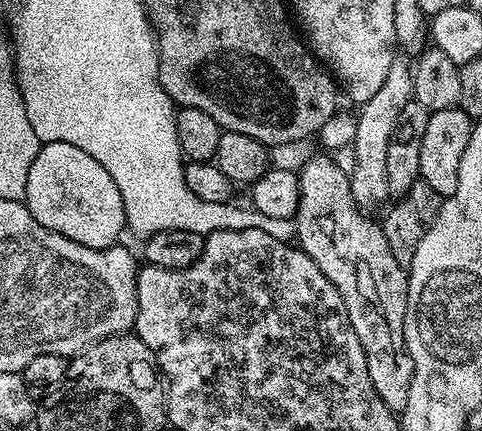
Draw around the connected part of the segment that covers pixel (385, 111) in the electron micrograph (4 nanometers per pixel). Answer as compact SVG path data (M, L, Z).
M397 56L390 64L390 72L386 72L382 88L378 88L378 92L374 92L374 96L370 96L370 100L363 103L356 114L356 139L351 144L354 148L354 172L350 175L350 188L357 206L365 212L379 211L385 205L384 198L389 197L386 148L390 148L390 136L394 132L394 124L398 124L402 108L406 108L411 101L412 66L407 57Z

